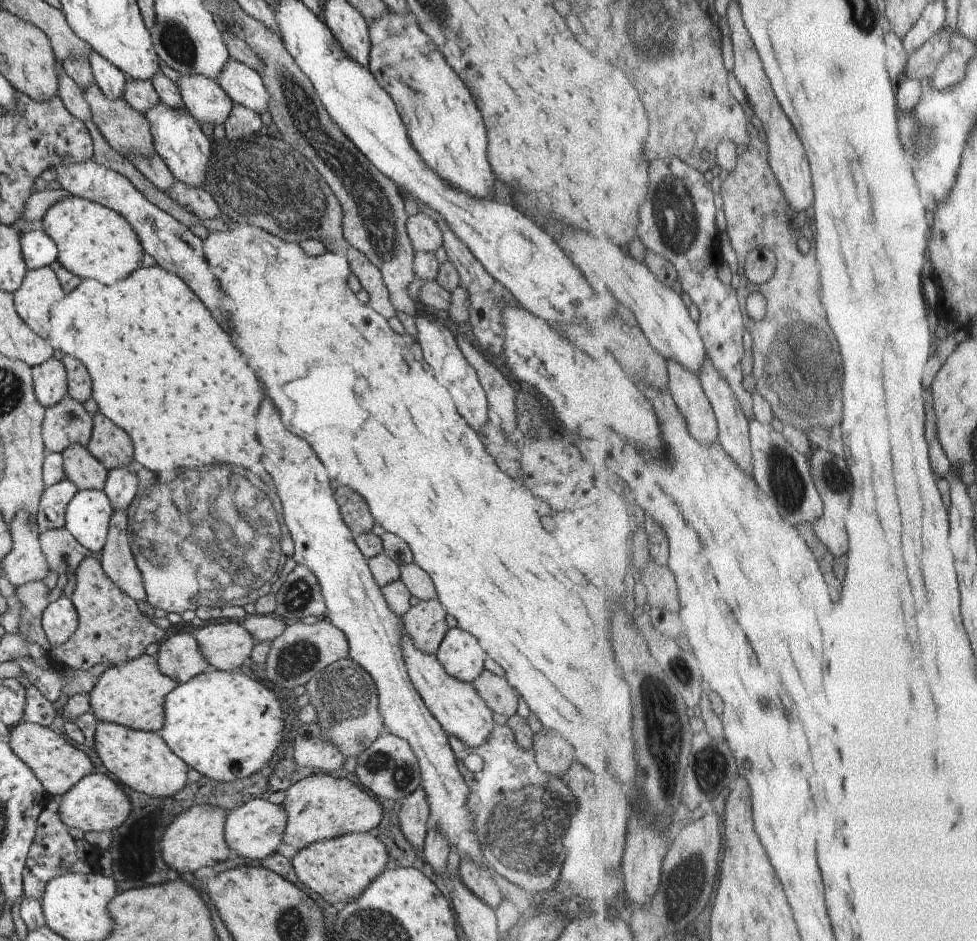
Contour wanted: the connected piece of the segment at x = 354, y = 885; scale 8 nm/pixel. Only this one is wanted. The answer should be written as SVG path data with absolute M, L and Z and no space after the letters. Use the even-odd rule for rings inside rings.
M375 832L352 833L330 840L306 845L293 857L292 864L298 880L318 894L328 904L348 905L354 902L370 883L389 867L388 850Z

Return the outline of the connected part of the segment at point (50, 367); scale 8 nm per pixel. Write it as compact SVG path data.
M52 356L50 360L46 360L46 362L38 366L31 367L31 370L33 386L38 402L40 402L45 409L54 406L54 404L58 404L67 394L67 374L63 362Z

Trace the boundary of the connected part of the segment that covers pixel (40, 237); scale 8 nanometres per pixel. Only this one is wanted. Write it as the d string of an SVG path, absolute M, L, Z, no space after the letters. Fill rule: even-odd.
M42 230L20 233L19 240L22 256L28 269L50 266L58 258L56 242Z

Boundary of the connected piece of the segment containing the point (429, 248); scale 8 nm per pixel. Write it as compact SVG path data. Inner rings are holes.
M428 214L409 216L408 222L405 222L405 230L415 251L436 252L442 246L444 234L438 228L436 220L432 220Z

